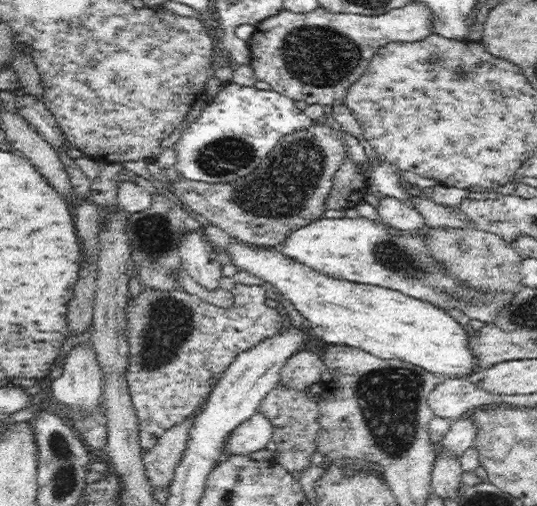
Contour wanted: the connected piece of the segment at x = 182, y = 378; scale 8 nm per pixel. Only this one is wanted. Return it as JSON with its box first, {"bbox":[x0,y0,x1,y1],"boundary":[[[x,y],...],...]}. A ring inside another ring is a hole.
{"bbox":[125,282,282,451],"boundary":[[[237,282],[232,294],[231,308],[214,306],[180,288],[142,288],[139,295],[128,298],[125,339],[129,345],[129,363],[125,370],[125,380],[137,414],[139,443],[143,451],[152,449],[167,428],[187,421],[191,415],[201,410],[213,389],[209,381],[216,373],[223,373],[241,351],[247,351],[259,345],[263,339],[271,339],[282,331],[282,317],[277,309],[267,306],[264,286]]]}

